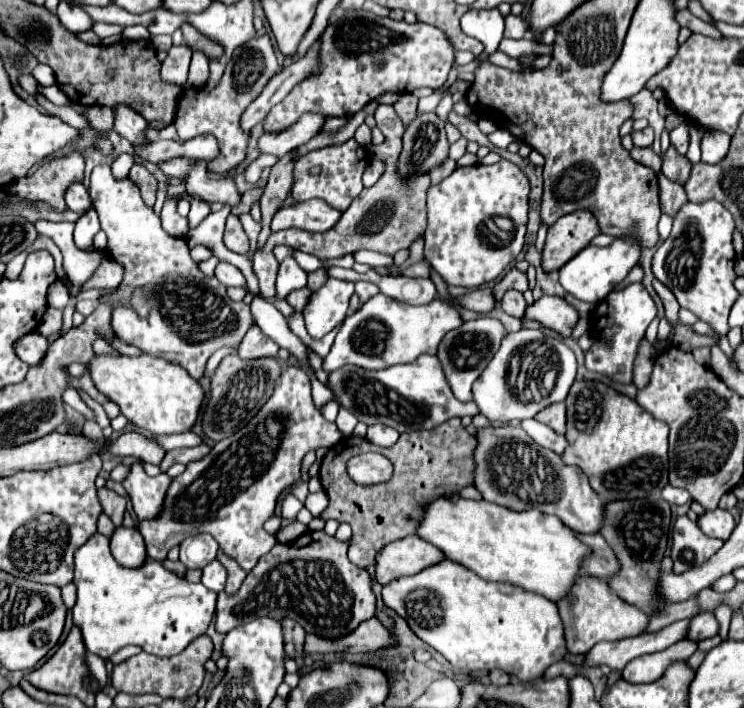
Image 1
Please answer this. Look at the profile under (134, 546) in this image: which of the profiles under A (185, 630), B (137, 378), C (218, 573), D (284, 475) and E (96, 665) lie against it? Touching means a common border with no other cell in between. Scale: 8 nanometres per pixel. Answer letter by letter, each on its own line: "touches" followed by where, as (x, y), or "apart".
A: touches (121, 564)
B: apart
C: apart
D: touches (144, 542)
E: apart

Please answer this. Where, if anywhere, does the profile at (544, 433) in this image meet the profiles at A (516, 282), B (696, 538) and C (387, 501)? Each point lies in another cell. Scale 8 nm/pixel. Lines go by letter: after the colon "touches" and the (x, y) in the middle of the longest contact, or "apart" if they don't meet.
A: apart
B: apart
C: apart

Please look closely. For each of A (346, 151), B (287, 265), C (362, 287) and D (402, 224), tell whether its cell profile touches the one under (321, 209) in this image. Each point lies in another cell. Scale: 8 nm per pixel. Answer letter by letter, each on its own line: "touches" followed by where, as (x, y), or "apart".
A: touches (323, 200)
B: apart
C: apart
D: touches (309, 230)

